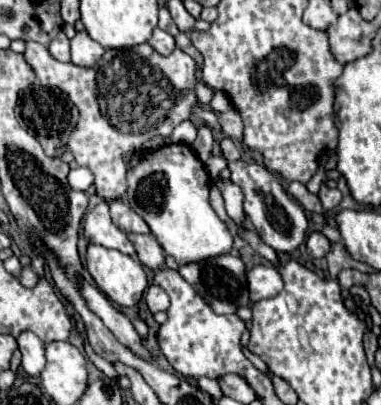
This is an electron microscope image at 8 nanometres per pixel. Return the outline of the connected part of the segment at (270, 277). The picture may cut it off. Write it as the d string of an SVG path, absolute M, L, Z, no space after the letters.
M256 265L246 273L250 303L274 297L282 291L282 277L274 265Z

